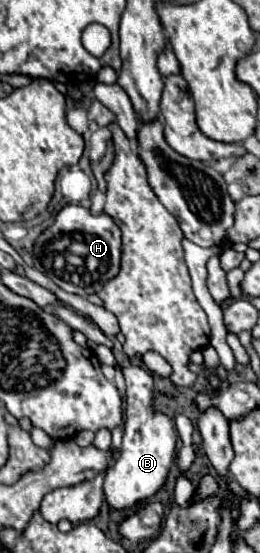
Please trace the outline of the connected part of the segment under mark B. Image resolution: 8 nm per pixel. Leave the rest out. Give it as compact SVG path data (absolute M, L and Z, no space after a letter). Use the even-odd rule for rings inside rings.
M141 367L123 369L127 383L127 421L123 447L117 463L105 473L105 501L111 509L129 509L139 501L153 497L165 483L175 457L177 431L173 421L163 413L153 413L153 377Z

